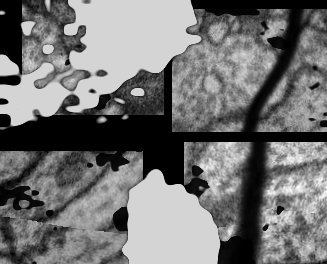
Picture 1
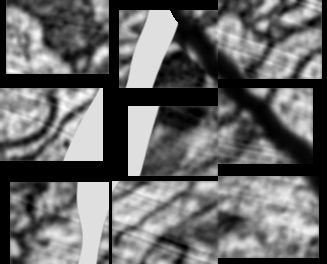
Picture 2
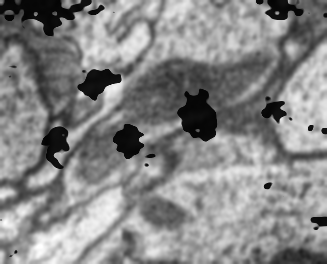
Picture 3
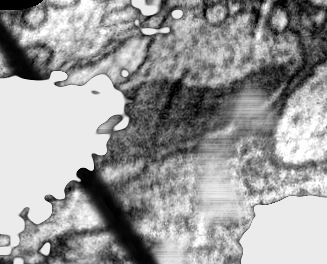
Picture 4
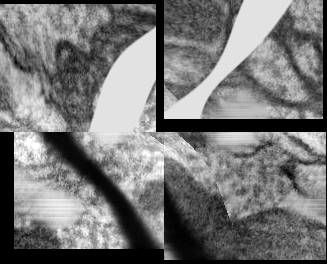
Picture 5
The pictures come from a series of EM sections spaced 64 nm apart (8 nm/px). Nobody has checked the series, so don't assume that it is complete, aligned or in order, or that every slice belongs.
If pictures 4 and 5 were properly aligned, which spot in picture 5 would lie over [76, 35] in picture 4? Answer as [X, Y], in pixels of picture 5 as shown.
[34, 23]

